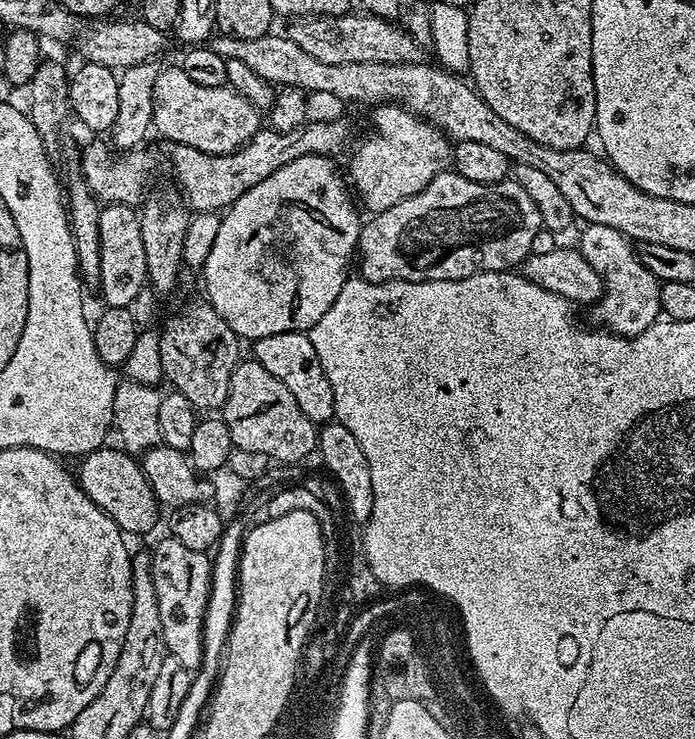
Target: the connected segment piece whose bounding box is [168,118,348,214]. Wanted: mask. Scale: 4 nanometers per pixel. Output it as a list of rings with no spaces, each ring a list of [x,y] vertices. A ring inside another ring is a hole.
[[[341,118],[327,122],[308,122],[299,131],[276,132],[271,126],[264,126],[244,145],[230,153],[204,153],[194,146],[173,143],[168,149],[172,159],[172,172],[176,175],[179,191],[193,213],[223,213],[246,190],[254,190],[258,182],[270,178],[274,170],[294,162],[303,156],[327,156],[337,154],[348,140],[347,119]]]

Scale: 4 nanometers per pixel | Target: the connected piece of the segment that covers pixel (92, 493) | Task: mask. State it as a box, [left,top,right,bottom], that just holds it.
[79,446,162,532]

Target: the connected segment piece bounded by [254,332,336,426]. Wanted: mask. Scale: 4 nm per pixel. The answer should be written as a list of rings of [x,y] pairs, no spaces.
[[[308,332],[270,334],[270,338],[255,341],[254,348],[254,359],[266,366],[266,370],[270,370],[270,374],[294,394],[294,402],[298,402],[302,414],[306,414],[312,424],[323,426],[335,417],[334,390],[330,390],[330,378],[326,378],[326,370],[322,370],[322,362],[318,362],[318,350],[314,350]]]

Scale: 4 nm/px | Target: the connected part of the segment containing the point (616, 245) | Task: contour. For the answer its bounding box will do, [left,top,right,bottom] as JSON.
[578,224,661,337]

